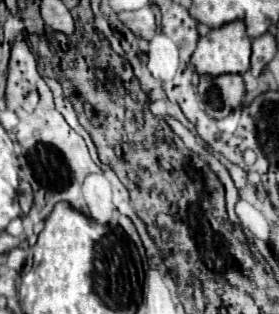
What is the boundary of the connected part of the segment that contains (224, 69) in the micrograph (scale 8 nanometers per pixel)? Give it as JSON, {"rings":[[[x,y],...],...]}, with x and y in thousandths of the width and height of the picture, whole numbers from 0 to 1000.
{"rings":[[[867,64],[753,96],[710,127],[688,172],[688,204],[710,236],[875,236],[896,217],[896,121]]]}

